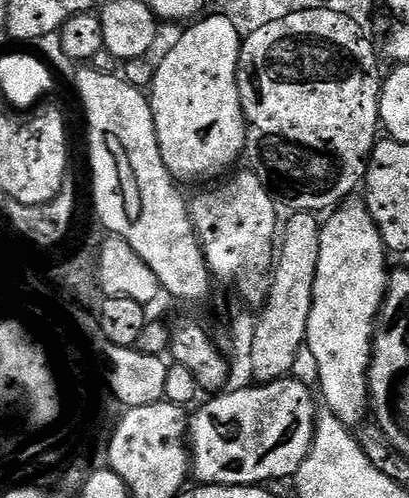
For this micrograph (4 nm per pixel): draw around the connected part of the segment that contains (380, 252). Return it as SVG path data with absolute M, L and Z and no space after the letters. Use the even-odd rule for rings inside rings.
M359 200L346 201L340 205L331 215L328 221L325 220L320 227L321 243L320 257L317 258L317 276L314 279L313 286L313 306L310 308L309 326L307 327L307 343L305 347L313 350L313 358L317 358L317 366L319 367L319 383L318 391L323 391L323 400L327 403L326 411L348 426L359 426L364 423L365 417L369 412L369 393L367 390L367 369L371 366L371 358L373 355L373 341L377 331L377 323L379 313L382 312L383 300L387 292L387 282L389 279L389 267L387 268L387 259L389 259L386 248L383 244L383 239L380 236L380 231L377 230L376 223L373 222L372 216L369 214L366 203Z

